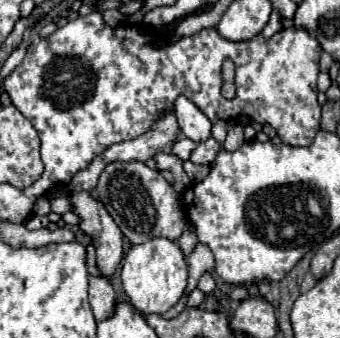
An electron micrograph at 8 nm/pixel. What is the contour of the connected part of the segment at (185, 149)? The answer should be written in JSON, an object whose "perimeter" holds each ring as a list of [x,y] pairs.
{"perimeter":[[[180,137],[180,139],[172,145],[170,153],[176,155],[176,157],[180,157],[182,161],[186,161],[186,159],[190,157],[190,153],[192,153],[194,147],[196,147],[196,143],[192,143],[192,139],[188,139],[188,137]]]}

